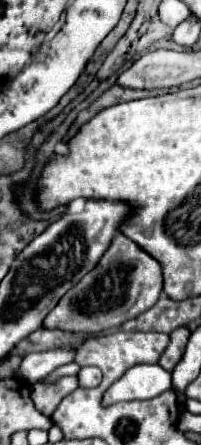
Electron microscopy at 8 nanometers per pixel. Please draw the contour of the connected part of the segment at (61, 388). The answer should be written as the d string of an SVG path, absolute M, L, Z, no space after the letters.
M67 376L61 378L59 382L51 384L51 386L43 386L43 384L35 384L31 390L31 400L37 410L47 417L51 417L54 410L63 400L63 396L67 396L69 392L73 392L77 388L77 376Z

